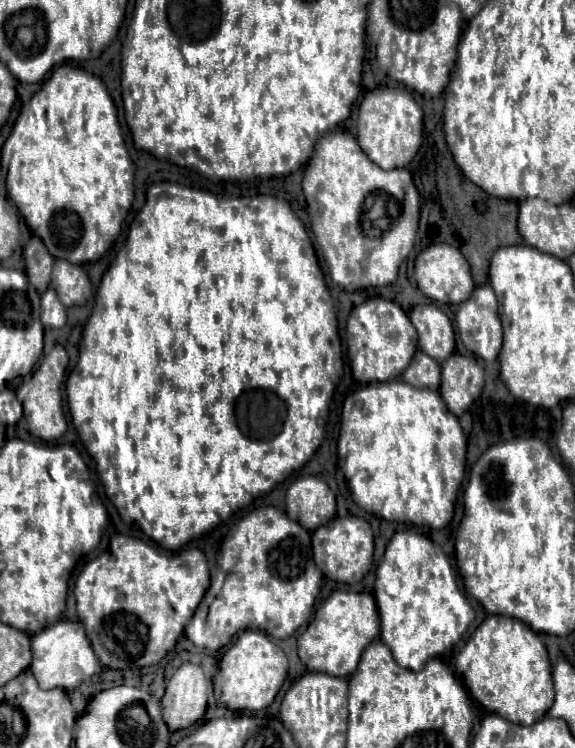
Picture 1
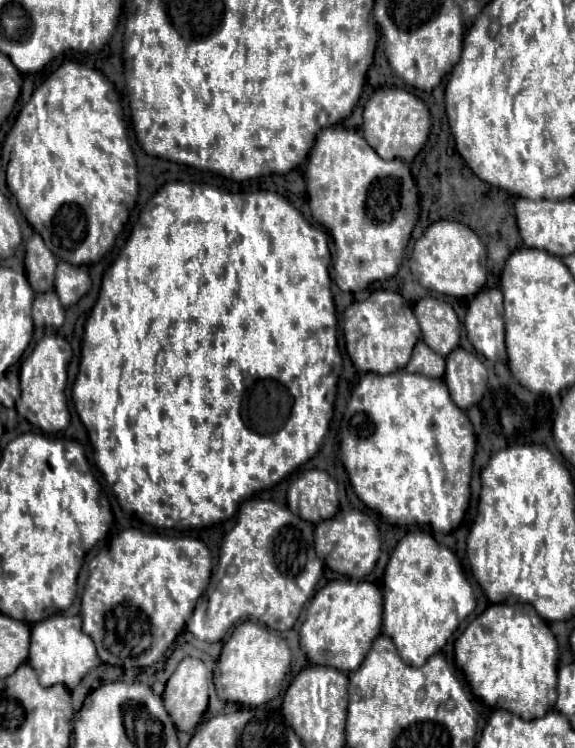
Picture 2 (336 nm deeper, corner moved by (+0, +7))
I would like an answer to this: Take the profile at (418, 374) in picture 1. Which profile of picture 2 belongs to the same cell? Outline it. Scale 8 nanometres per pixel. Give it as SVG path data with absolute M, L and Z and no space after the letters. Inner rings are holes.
M419 341L415 345L415 351L405 367L407 373L421 373L421 375L427 375L427 377L435 377L435 379L441 379L443 373L445 373L445 359L435 353L433 349L429 349L423 341Z

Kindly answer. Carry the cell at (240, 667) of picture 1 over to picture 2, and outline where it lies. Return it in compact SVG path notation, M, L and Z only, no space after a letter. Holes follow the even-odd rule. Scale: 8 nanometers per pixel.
M243 621L235 627L229 641L223 645L214 671L214 685L224 701L257 707L261 703L269 703L279 693L289 665L291 651L285 639L273 635L267 627L255 621Z

